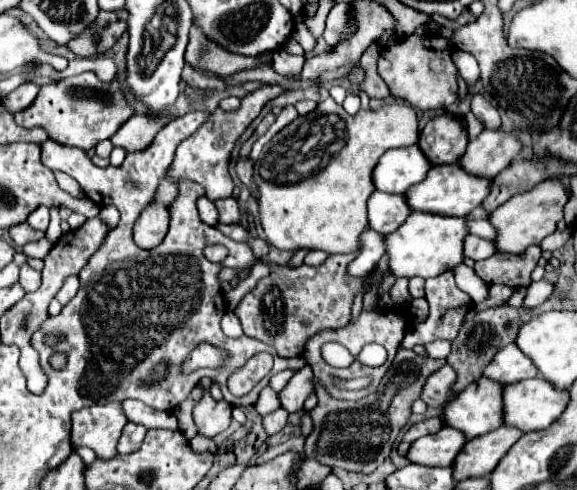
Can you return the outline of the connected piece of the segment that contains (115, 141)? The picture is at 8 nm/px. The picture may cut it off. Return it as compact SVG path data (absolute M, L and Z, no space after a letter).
M134 113L110 141L114 147L122 147L126 153L144 151L154 141L154 135L158 135L164 123L170 123L170 119L174 117L162 115L162 119L150 119L146 113Z

